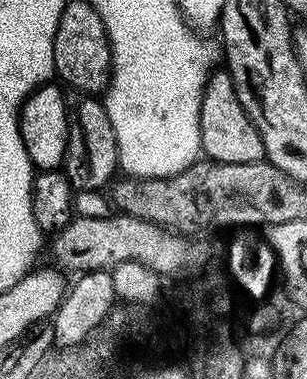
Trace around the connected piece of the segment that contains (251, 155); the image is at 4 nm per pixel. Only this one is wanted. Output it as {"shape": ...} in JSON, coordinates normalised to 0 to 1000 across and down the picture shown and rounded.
{"shape":[[[736,187],[691,190],[674,208],[674,237],[655,261],[648,388],[664,417],[720,430],[824,430],[860,422],[850,356],[785,277],[752,195]]]}

